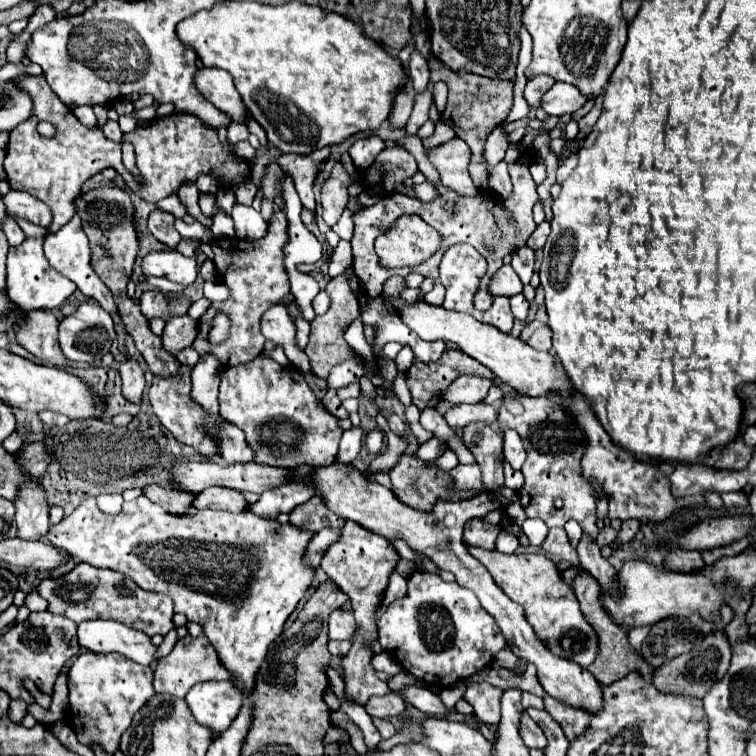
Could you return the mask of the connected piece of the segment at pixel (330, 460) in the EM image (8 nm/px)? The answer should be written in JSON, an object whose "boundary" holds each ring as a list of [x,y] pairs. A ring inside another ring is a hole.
{"boundary":[[[257,356],[249,364],[227,368],[221,376],[221,386],[219,386],[219,412],[227,422],[239,426],[245,432],[247,444],[253,448],[255,462],[259,464],[295,468],[299,464],[329,466],[335,462],[343,430],[337,426],[335,416],[317,404],[317,398],[307,386],[305,378],[291,364],[281,366],[271,358]]]}

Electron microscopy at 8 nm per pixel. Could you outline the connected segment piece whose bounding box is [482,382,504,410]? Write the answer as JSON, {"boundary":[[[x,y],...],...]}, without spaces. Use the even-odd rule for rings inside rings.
{"boundary":[[[494,382],[493,386],[491,386],[489,389],[488,395],[484,400],[482,400],[482,402],[493,405],[495,406],[496,410],[499,410],[502,404],[503,396],[504,393],[501,387],[496,382]]]}

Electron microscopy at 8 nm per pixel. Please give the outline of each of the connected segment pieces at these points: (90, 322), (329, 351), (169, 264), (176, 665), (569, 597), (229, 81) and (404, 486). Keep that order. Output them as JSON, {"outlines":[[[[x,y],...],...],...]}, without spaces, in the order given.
{"outlines":[[[[83,302],[77,306],[77,310],[69,316],[65,316],[61,322],[59,322],[59,334],[57,334],[57,340],[61,344],[61,352],[69,358],[69,360],[75,360],[75,362],[87,362],[87,364],[93,364],[93,362],[101,362],[101,358],[109,352],[113,340],[115,340],[115,326],[113,326],[113,320],[111,316],[97,304],[97,302]]],[[[341,276],[329,280],[327,284],[327,294],[331,296],[331,308],[327,310],[327,314],[323,316],[317,316],[313,322],[311,322],[311,338],[309,338],[309,344],[305,348],[305,354],[309,356],[309,362],[311,362],[311,372],[319,378],[327,378],[329,370],[347,360],[347,358],[353,358],[355,352],[349,348],[349,344],[343,340],[343,332],[341,328],[345,324],[351,324],[353,318],[359,316],[359,302],[341,302]]],[[[177,250],[151,252],[143,258],[143,272],[147,276],[161,276],[179,284],[193,284],[197,278],[195,256],[187,258]]],[[[197,636],[197,638],[187,638],[189,644],[181,644],[181,640],[175,644],[173,652],[167,658],[161,658],[155,668],[155,692],[165,692],[183,698],[189,688],[197,682],[205,680],[229,680],[229,672],[225,672],[225,666],[221,664],[215,648],[209,644],[207,636]]],[[[469,548],[469,552],[489,570],[495,584],[517,604],[525,608],[527,620],[535,634],[561,658],[573,660],[587,668],[593,664],[599,652],[599,640],[593,628],[587,624],[571,584],[563,582],[559,566],[543,554],[501,554],[495,550]]],[[[199,68],[195,76],[195,88],[207,98],[211,104],[215,104],[219,110],[229,114],[235,122],[245,122],[247,108],[239,96],[239,92],[233,86],[233,78],[227,70],[219,68]]],[[[405,454],[399,464],[391,470],[389,474],[391,478],[391,486],[393,486],[393,494],[407,506],[421,510],[421,512],[431,512],[437,500],[467,500],[473,498],[475,492],[467,492],[467,490],[451,490],[453,486],[453,478],[449,472],[443,472],[441,468],[419,460],[415,454]]]]}

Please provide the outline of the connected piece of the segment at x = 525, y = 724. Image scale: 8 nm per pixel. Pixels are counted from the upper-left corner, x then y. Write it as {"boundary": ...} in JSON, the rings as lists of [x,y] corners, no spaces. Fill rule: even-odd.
{"boundary":[[[523,712],[523,716],[521,716],[521,738],[523,738],[523,742],[529,746],[529,748],[539,748],[539,750],[543,750],[545,748],[545,744],[547,744],[547,740],[545,740],[545,734],[543,734],[543,730]]]}

